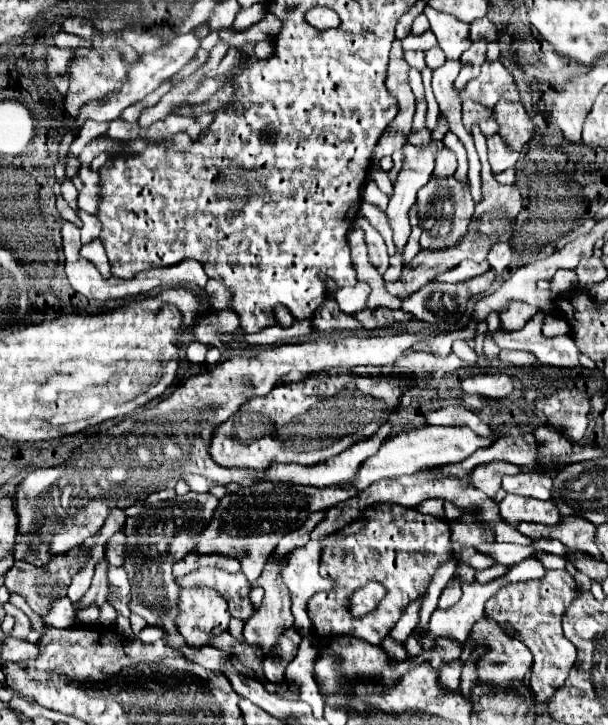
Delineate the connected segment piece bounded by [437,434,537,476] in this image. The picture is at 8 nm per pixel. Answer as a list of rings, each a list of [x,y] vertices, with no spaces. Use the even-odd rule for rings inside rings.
[[[533,434],[517,436],[515,442],[509,440],[509,438],[499,438],[499,440],[495,440],[493,446],[479,448],[467,460],[457,462],[457,464],[441,466],[441,468],[437,468],[437,472],[445,470],[445,474],[465,476],[475,466],[487,464],[487,462],[495,462],[495,460],[505,460],[505,462],[511,462],[511,464],[517,464],[517,466],[537,468],[537,442],[535,442],[535,436]]]

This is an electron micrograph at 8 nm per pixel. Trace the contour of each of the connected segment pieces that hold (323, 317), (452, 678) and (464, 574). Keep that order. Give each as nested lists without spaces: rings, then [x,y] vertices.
[[[329,298],[311,316],[311,324],[313,324],[313,328],[317,328],[321,332],[337,332],[337,330],[355,330],[355,328],[361,328],[361,324],[359,324],[359,320],[355,316],[343,314],[339,310],[337,302],[329,300]]]
[[[455,660],[453,664],[447,666],[447,670],[441,670],[439,674],[439,684],[445,692],[457,692],[459,688],[459,676],[461,676],[461,660]]]
[[[459,562],[457,565],[457,578],[459,580],[463,580],[463,582],[473,582],[475,580],[475,568],[471,568],[469,564],[463,564],[463,562]]]

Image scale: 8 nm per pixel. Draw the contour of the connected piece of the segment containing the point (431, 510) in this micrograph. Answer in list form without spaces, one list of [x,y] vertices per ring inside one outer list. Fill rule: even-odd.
[[[431,498],[425,500],[423,504],[415,506],[415,508],[417,508],[417,510],[419,510],[419,512],[421,512],[422,514],[430,514],[438,517],[438,514],[440,514],[440,508],[442,508],[442,504],[441,506],[440,504],[438,505],[438,499]]]

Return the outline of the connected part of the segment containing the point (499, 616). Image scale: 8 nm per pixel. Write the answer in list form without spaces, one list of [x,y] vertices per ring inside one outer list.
[[[549,570],[541,580],[507,584],[501,588],[485,606],[485,616],[495,620],[501,628],[511,626],[513,638],[521,640],[533,654],[533,674],[529,678],[529,688],[537,702],[547,704],[553,698],[553,692],[563,686],[573,664],[575,664],[575,646],[563,636],[561,618],[565,608],[577,598],[577,584],[573,576],[565,570]]]

